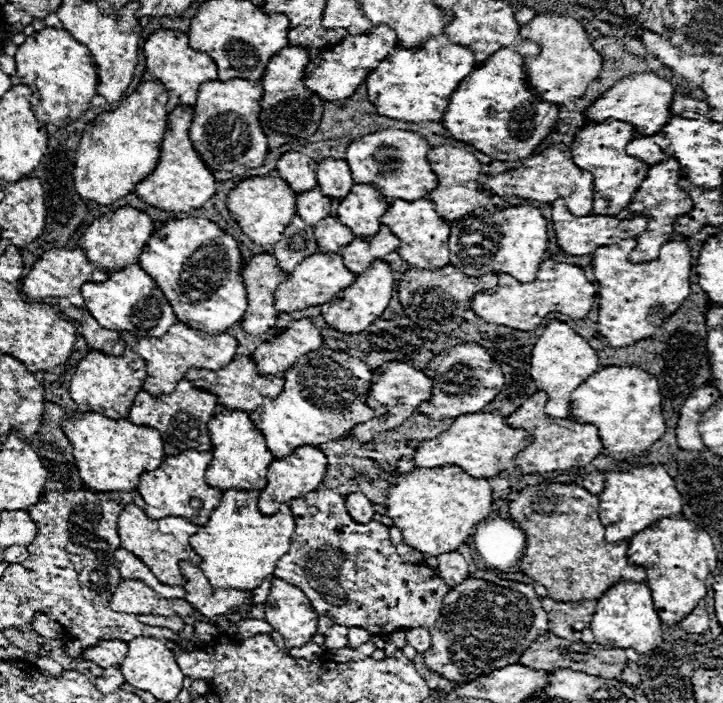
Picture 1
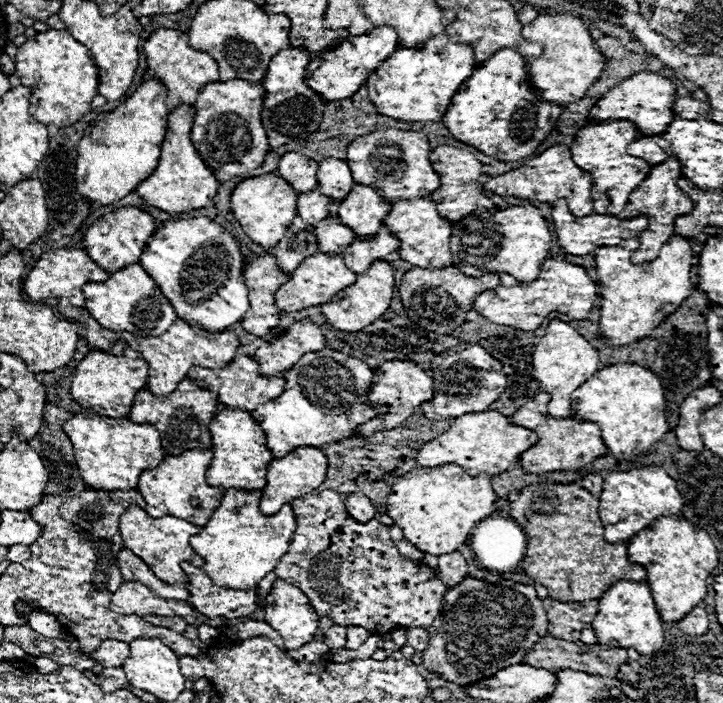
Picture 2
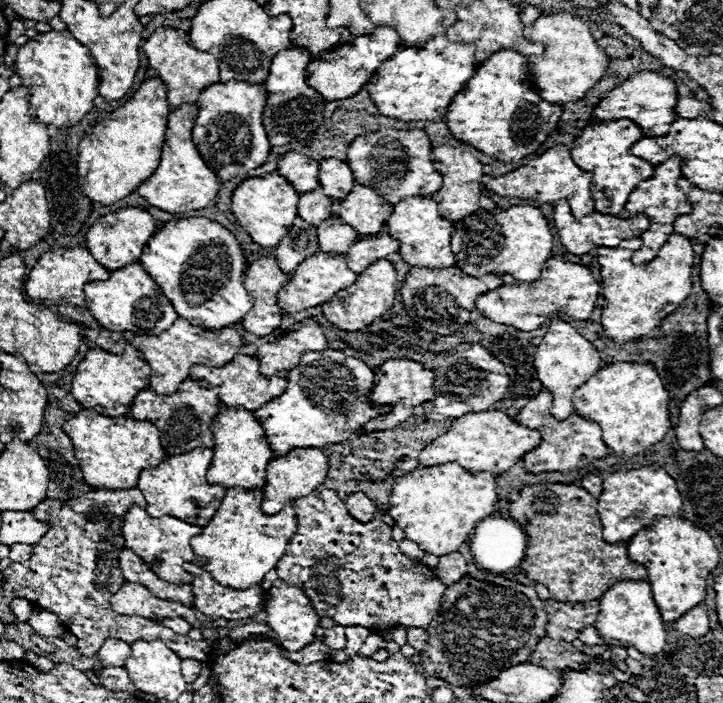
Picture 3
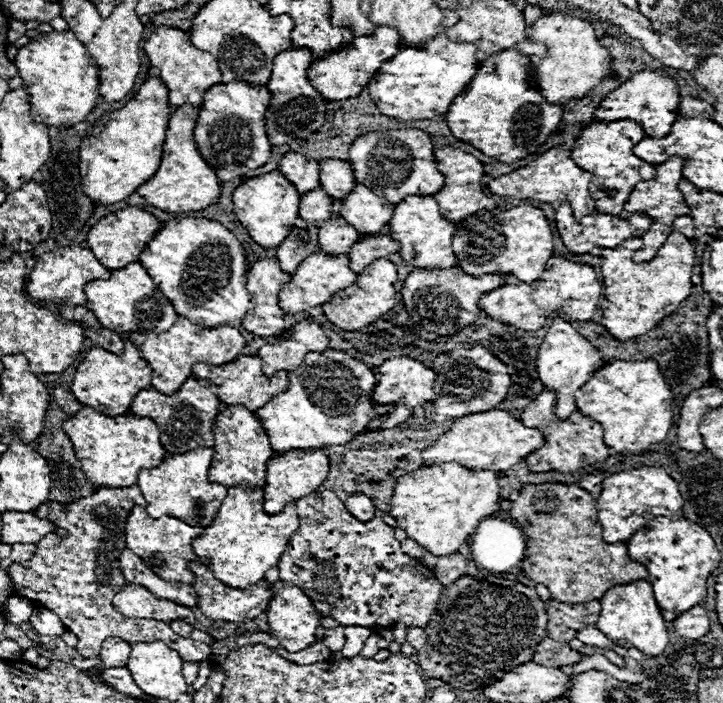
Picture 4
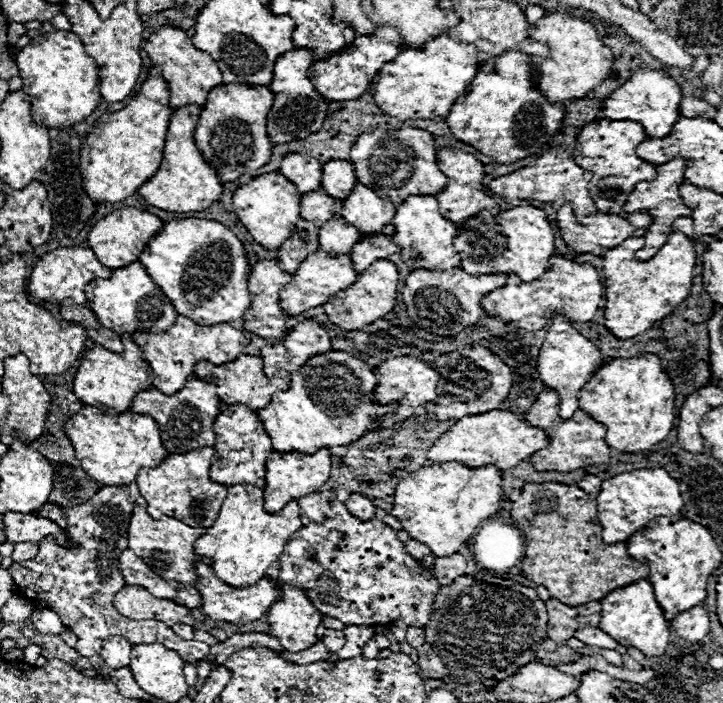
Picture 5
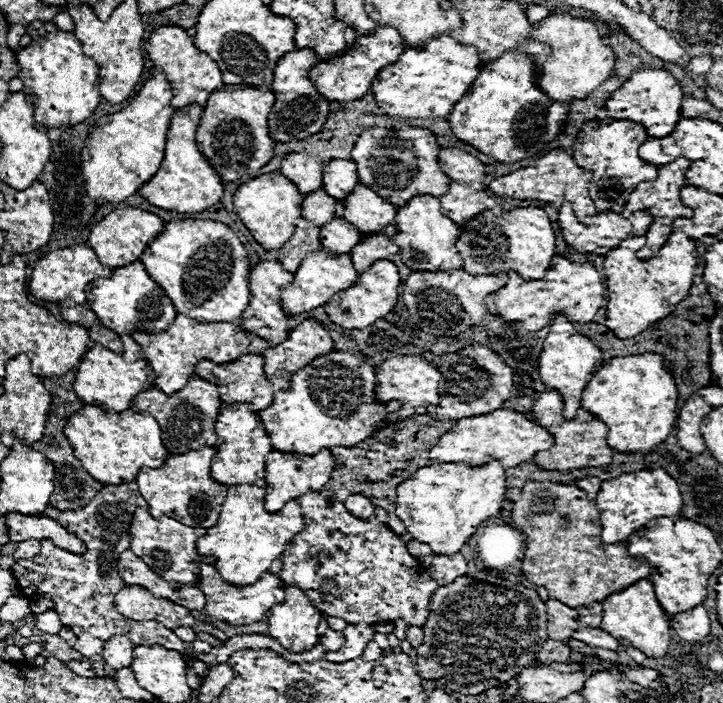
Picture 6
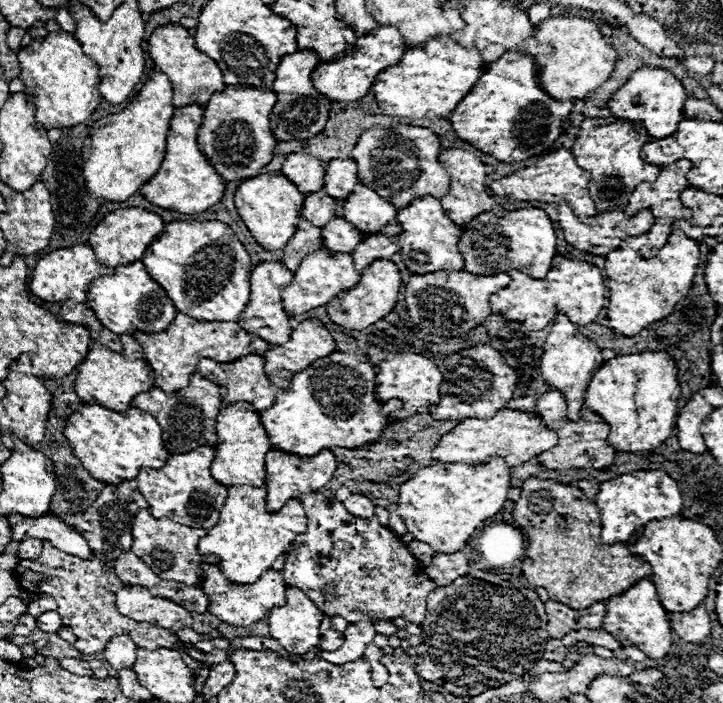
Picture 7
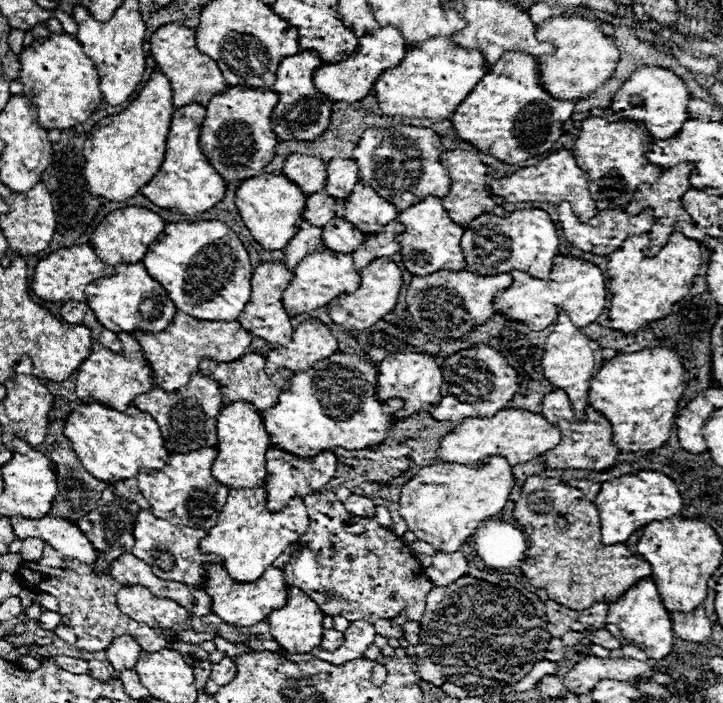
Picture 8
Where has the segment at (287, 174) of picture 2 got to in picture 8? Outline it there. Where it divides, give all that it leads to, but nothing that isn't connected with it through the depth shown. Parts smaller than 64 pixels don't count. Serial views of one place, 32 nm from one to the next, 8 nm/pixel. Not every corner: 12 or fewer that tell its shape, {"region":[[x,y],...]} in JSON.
{"region":[[290,154],[282,168],[304,194],[326,184],[326,164]]}

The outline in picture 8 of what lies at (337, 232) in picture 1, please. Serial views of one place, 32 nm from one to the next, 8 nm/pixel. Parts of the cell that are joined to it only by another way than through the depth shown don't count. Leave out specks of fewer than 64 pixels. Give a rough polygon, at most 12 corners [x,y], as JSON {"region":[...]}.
{"region":[[344,218],[322,228],[324,246],[352,254],[366,236]]}

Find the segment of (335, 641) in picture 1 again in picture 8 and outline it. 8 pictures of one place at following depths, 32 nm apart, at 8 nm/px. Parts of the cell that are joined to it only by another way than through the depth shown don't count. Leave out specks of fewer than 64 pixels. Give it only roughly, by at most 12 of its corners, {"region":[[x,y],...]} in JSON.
{"region":[[324,630],[320,648],[340,648],[344,634],[334,630]]}

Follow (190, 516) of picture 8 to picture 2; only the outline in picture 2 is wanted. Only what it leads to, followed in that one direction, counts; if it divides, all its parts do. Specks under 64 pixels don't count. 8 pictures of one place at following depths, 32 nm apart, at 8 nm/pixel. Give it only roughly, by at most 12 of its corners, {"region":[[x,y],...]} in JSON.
{"region":[[184,452],[140,474],[150,518],[204,526],[222,488],[212,452]]}

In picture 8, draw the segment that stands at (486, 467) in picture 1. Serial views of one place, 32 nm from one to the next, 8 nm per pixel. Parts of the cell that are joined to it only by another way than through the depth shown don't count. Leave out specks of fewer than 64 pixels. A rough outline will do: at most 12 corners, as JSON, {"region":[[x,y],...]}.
{"region":[[540,412],[466,418],[440,440],[442,462],[510,466],[560,442]]}

